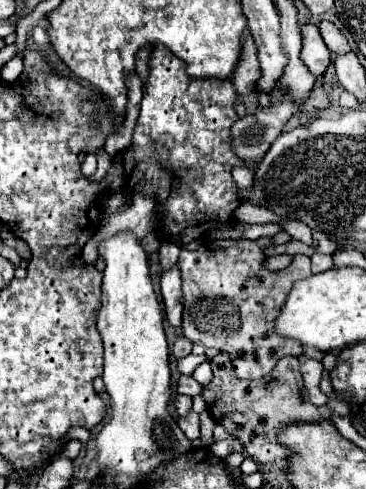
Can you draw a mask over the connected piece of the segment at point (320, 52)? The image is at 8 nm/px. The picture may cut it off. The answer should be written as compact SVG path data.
M314 24L302 26L302 62L316 76L322 76L330 64L330 50Z

